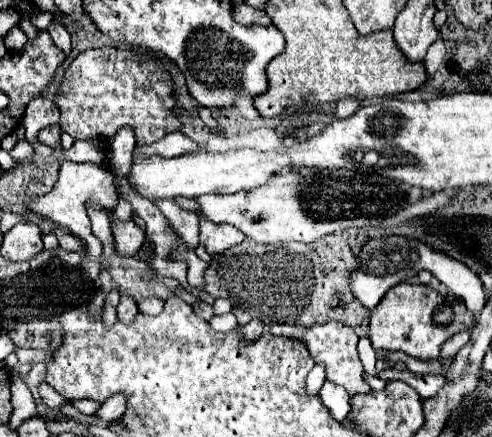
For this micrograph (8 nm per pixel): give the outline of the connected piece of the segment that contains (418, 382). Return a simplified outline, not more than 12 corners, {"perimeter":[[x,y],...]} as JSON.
{"perimeter":[[383,370],[383,380],[403,380],[423,398],[433,398],[445,384],[443,374]]}

